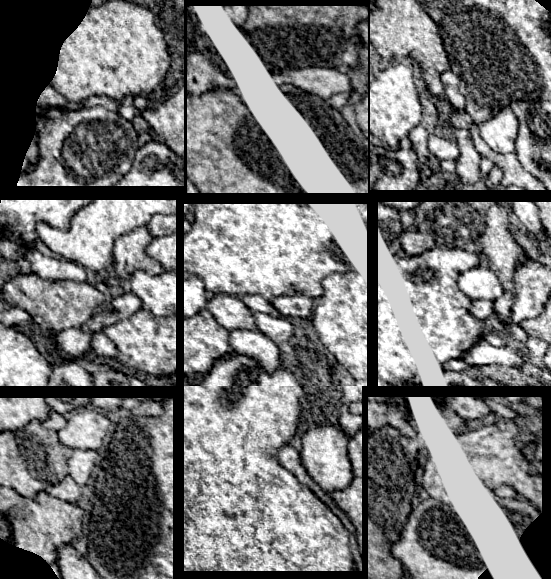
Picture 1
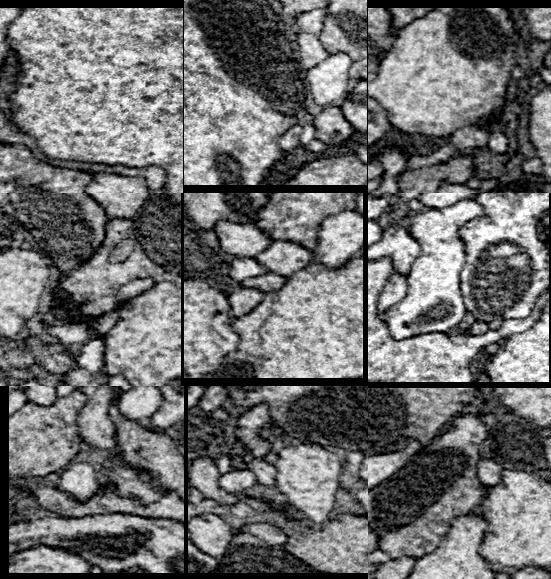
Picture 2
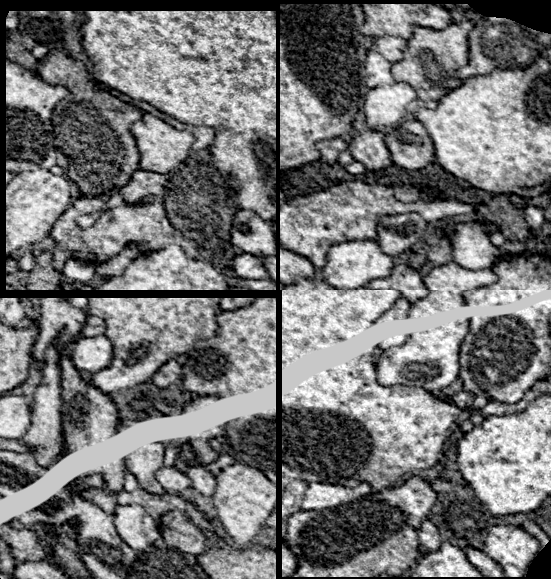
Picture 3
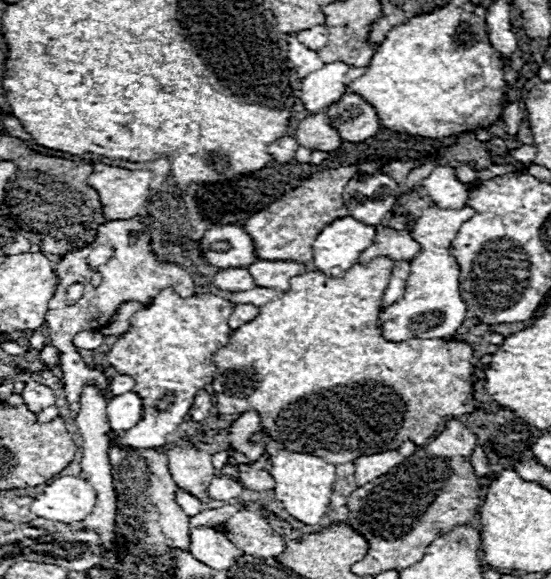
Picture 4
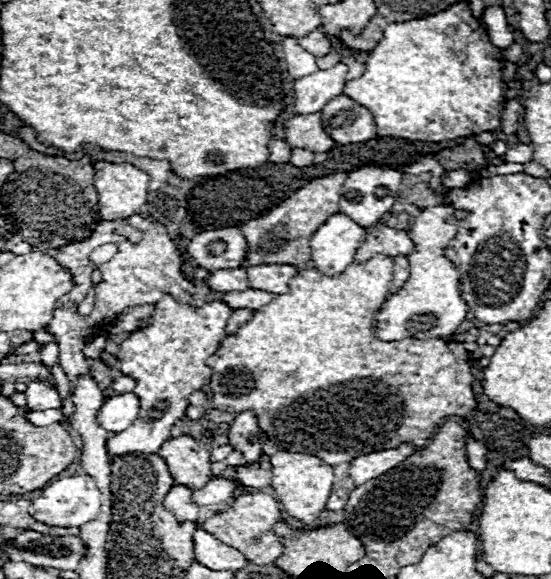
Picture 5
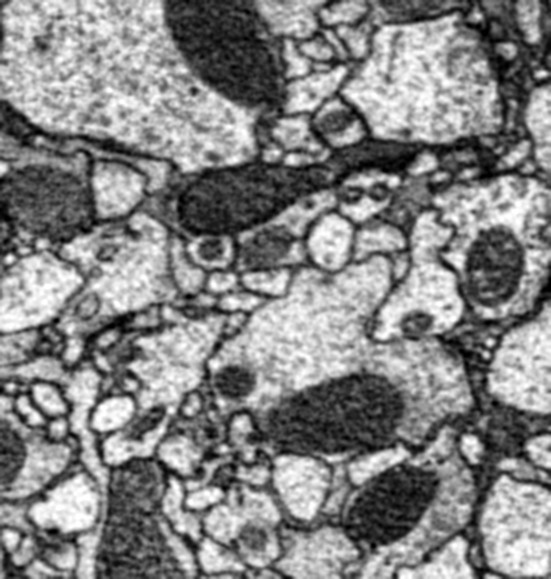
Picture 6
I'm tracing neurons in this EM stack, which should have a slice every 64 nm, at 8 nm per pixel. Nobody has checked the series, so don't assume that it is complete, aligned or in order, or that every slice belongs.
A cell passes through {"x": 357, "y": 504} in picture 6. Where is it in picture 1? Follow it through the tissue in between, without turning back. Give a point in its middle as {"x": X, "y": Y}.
{"x": 318, "y": 28}

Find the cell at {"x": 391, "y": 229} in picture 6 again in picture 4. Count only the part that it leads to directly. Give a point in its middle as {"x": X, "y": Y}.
{"x": 398, "y": 245}

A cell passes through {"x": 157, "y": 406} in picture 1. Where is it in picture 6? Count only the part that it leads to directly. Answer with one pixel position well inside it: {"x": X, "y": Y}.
{"x": 272, "y": 153}

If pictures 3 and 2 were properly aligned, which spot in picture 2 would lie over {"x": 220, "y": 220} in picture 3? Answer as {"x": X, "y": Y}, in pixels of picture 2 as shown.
{"x": 197, "y": 236}

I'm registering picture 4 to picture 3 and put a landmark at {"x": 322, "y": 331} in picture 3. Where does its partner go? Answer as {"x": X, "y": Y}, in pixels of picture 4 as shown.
{"x": 335, "y": 326}

